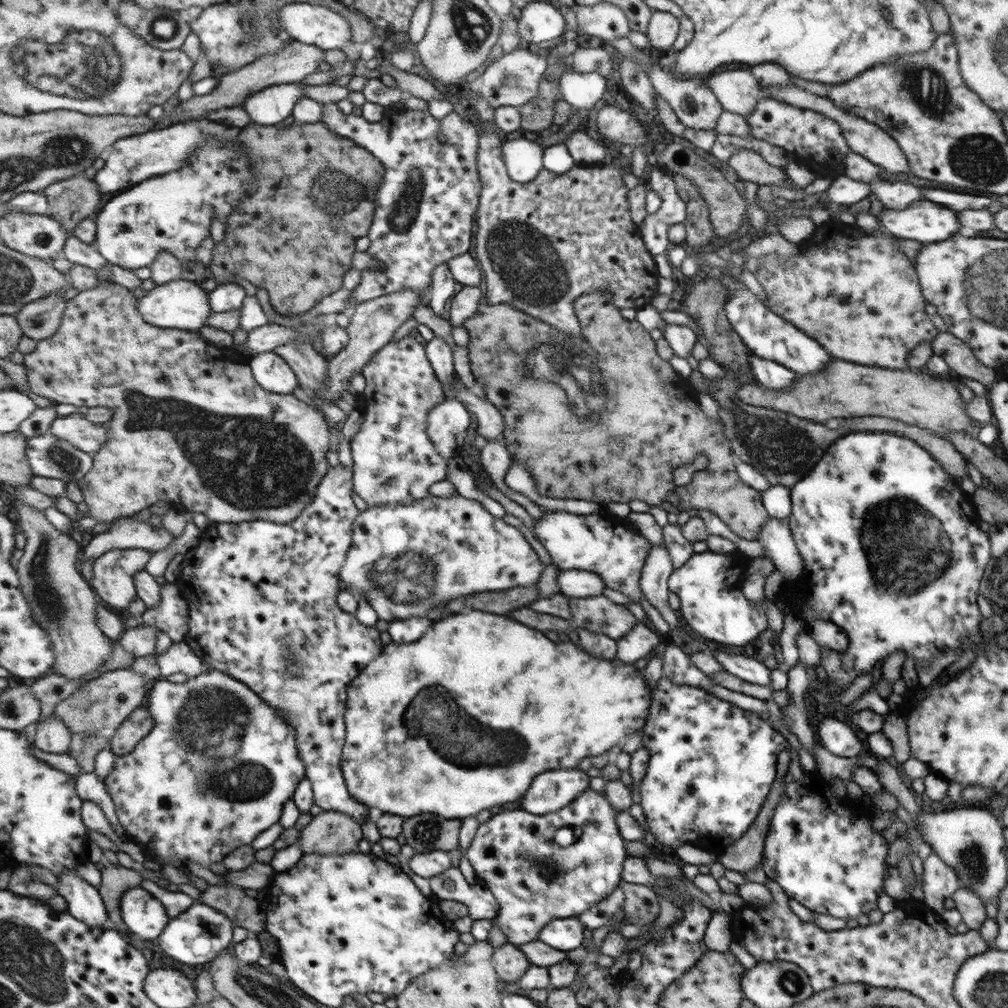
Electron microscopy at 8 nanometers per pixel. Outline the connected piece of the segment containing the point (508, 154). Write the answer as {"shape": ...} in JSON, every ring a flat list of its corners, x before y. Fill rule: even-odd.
{"shape":[[526,137,505,140,502,150,509,177,527,184,537,180,543,169,544,149,540,143]]}

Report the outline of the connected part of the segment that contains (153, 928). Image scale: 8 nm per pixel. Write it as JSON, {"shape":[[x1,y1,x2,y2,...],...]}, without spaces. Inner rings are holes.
{"shape":[[142,886,129,890,122,906,131,932,150,943,160,939,172,919,164,902]]}

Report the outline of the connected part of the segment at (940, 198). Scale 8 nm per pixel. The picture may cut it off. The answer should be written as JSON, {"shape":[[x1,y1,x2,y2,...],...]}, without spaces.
{"shape":[[920,188,923,192,924,198,930,202,941,203,943,207,949,207,950,210,982,210,988,208,992,204,989,195,972,195,968,192,961,192,960,190,946,190,936,188]]}

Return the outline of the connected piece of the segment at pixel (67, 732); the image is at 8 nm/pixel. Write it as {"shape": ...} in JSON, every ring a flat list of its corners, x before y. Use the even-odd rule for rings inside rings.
{"shape":[[53,713,46,718,37,728,35,745,46,752,56,754,70,753,75,733,65,720]]}

